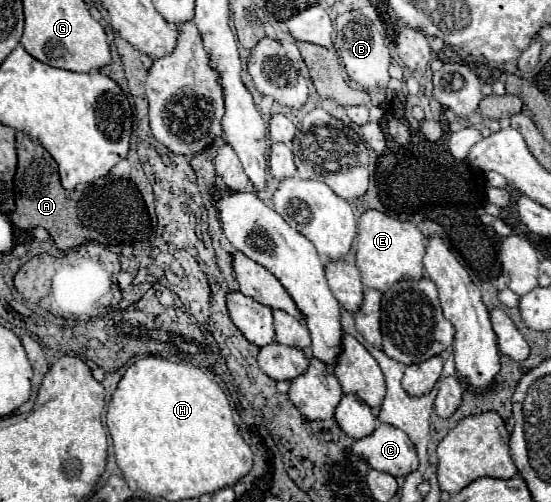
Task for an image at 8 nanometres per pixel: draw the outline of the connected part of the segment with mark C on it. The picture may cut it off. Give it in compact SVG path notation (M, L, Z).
M381 423L371 435L353 441L351 455L361 457L369 467L393 477L405 477L419 465L415 447L407 433L385 423Z

